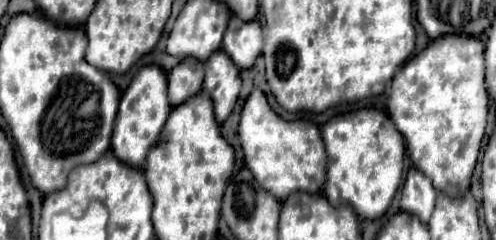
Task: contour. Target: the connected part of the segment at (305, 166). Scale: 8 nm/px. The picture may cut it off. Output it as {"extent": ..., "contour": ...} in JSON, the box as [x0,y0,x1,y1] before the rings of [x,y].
{"extent":[238,89,326,201],"contour":[[[254,89],[242,107],[238,135],[244,151],[244,163],[260,183],[262,191],[274,195],[278,201],[284,201],[294,191],[322,191],[326,183],[326,151],[316,125],[304,119],[284,121],[272,111],[266,95],[260,89]]]}

